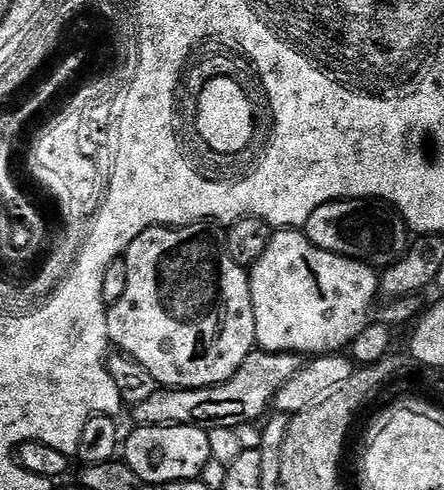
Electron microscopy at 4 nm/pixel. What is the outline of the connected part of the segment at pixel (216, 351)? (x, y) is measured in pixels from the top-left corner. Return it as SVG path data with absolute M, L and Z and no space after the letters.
M198 224L196 226L152 226L150 230L144 230L123 255L123 260L127 264L127 292L119 296L119 300L114 306L107 310L107 332L109 341L120 353L127 354L134 358L151 376L157 381L158 387L172 388L175 390L201 390L204 386L217 386L236 372L247 360L247 356L253 353L257 346L255 336L255 312L251 304L251 288L249 287L249 276L246 267L240 266L235 260L231 260L227 238L221 234L216 225Z

